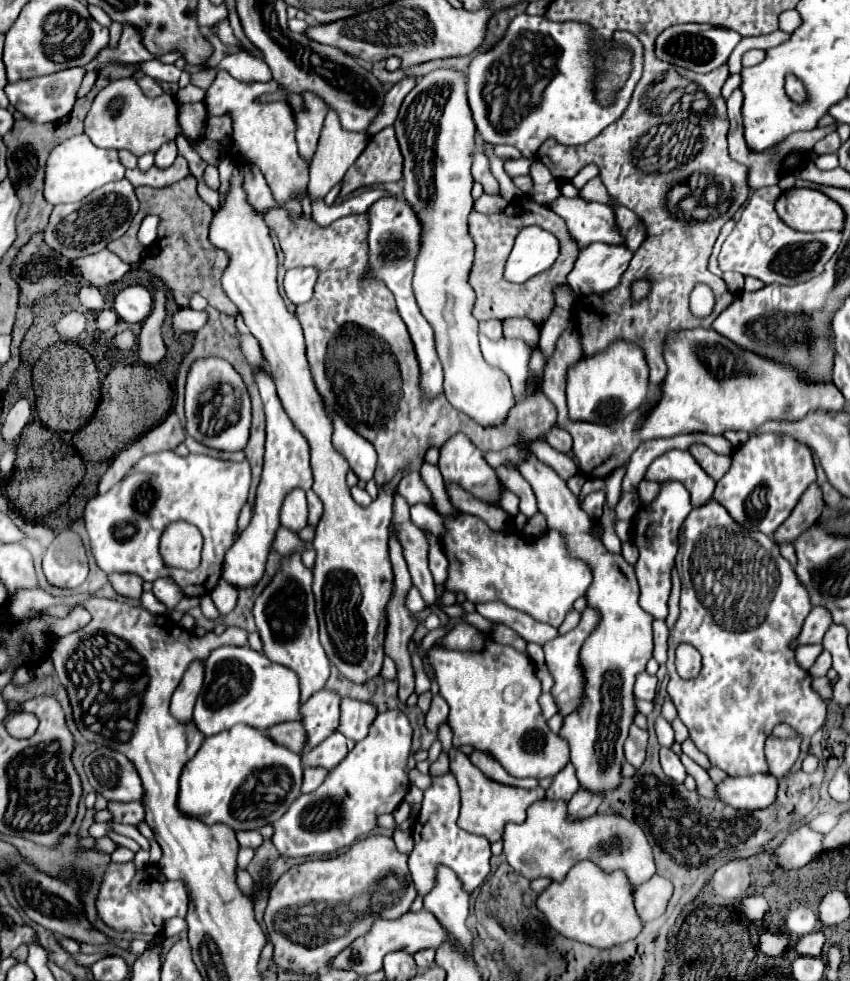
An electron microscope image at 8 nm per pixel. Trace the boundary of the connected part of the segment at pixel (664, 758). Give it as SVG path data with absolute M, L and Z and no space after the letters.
M660 748L660 764L662 764L662 770L668 778L672 778L676 782L684 782L686 770L684 770L680 758L670 748Z

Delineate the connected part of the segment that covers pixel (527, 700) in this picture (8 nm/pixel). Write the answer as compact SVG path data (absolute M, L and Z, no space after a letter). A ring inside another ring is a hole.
M486 642L480 654L432 648L428 656L438 676L440 696L450 706L448 724L454 732L454 748L472 744L476 750L486 750L516 778L542 780L556 776L568 764L568 742L552 734L540 714L540 682L526 654ZM510 688L512 696L504 696Z

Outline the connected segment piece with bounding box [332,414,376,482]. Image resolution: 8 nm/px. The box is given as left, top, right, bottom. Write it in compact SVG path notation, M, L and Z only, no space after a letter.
M334 414L334 438L332 438L332 442L334 442L336 450L340 450L346 456L352 472L360 480L370 482L374 478L376 450L358 432L348 428L348 424L336 414Z

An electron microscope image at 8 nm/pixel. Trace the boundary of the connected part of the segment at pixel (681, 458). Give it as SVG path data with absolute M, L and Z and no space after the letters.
M670 450L664 456L656 458L650 464L644 480L656 480L658 484L664 480L680 480L690 492L692 506L708 504L716 484L704 470L700 470L690 452L684 450Z

